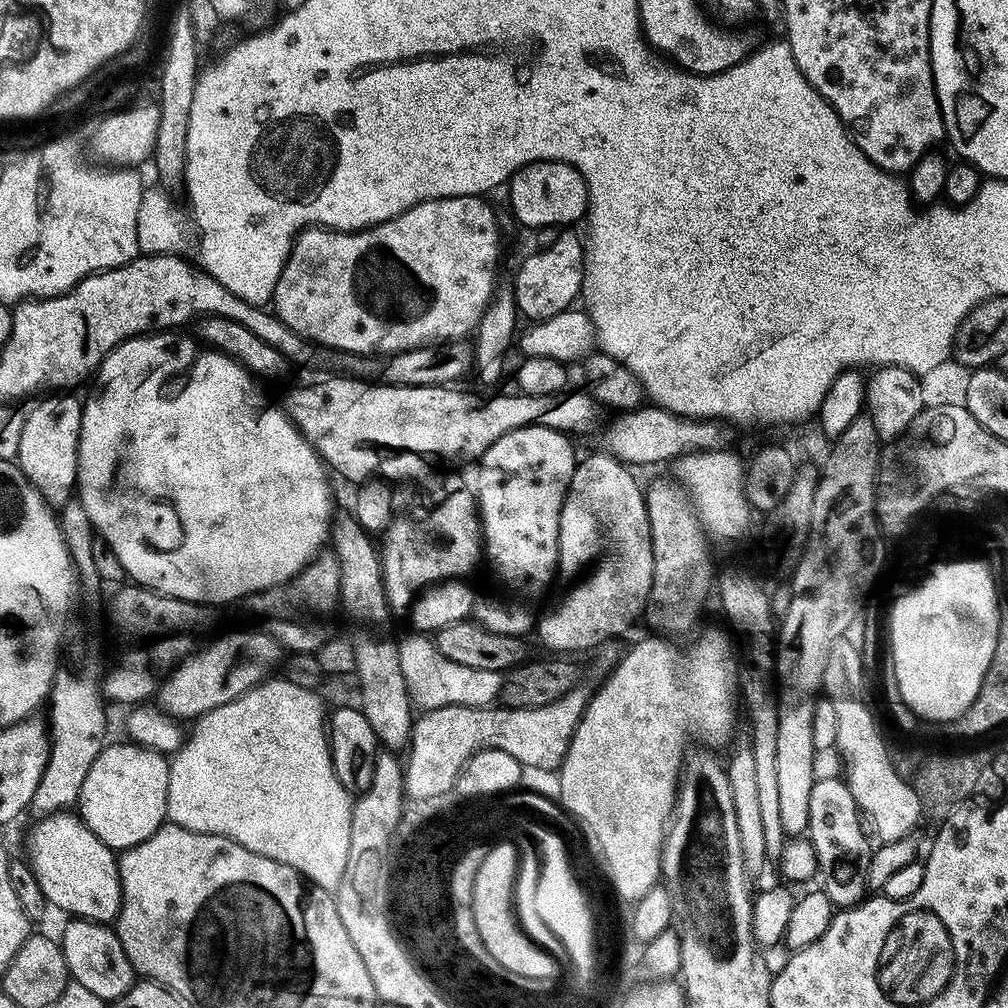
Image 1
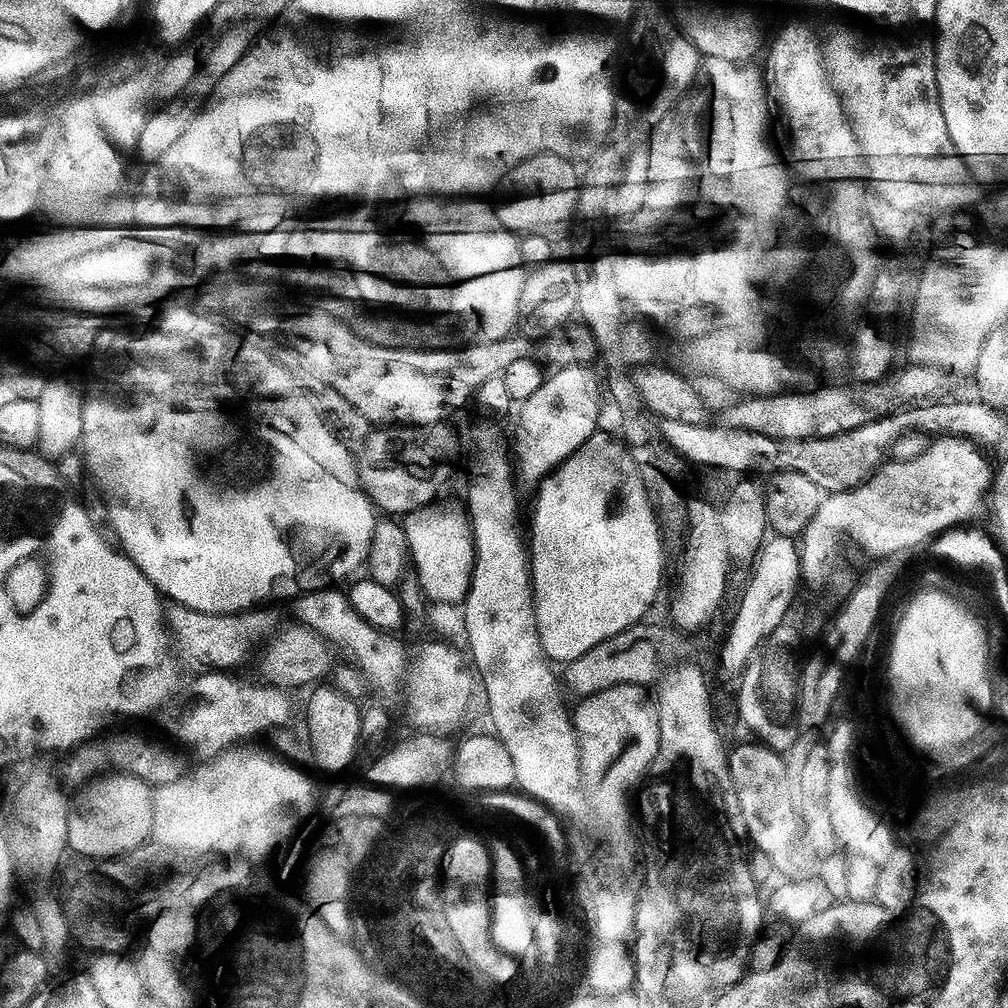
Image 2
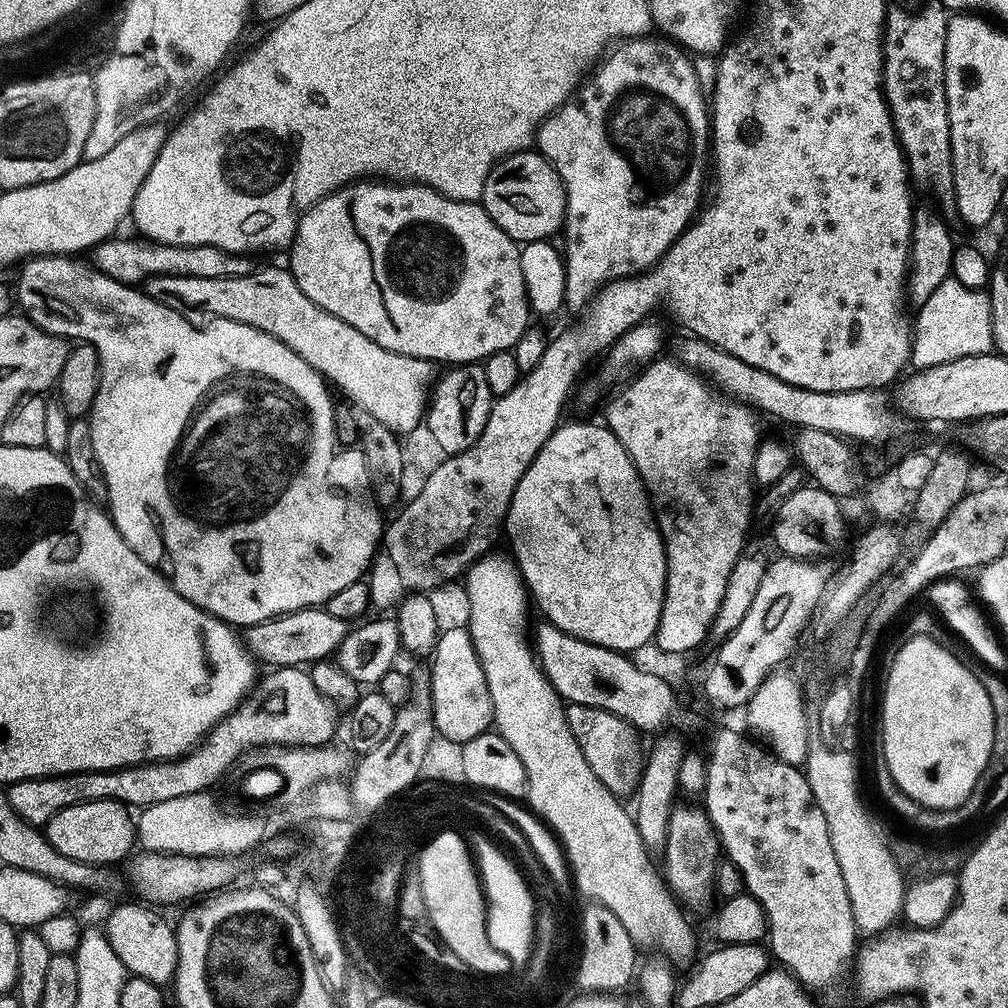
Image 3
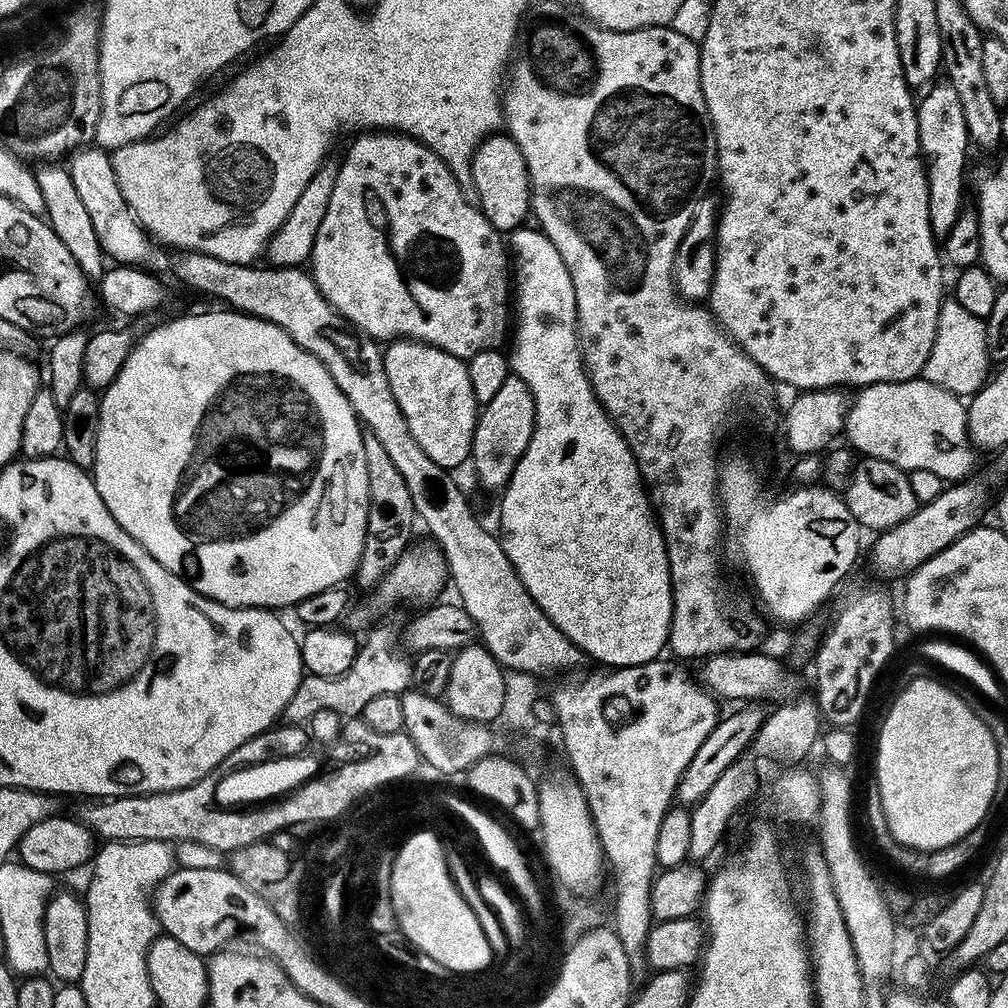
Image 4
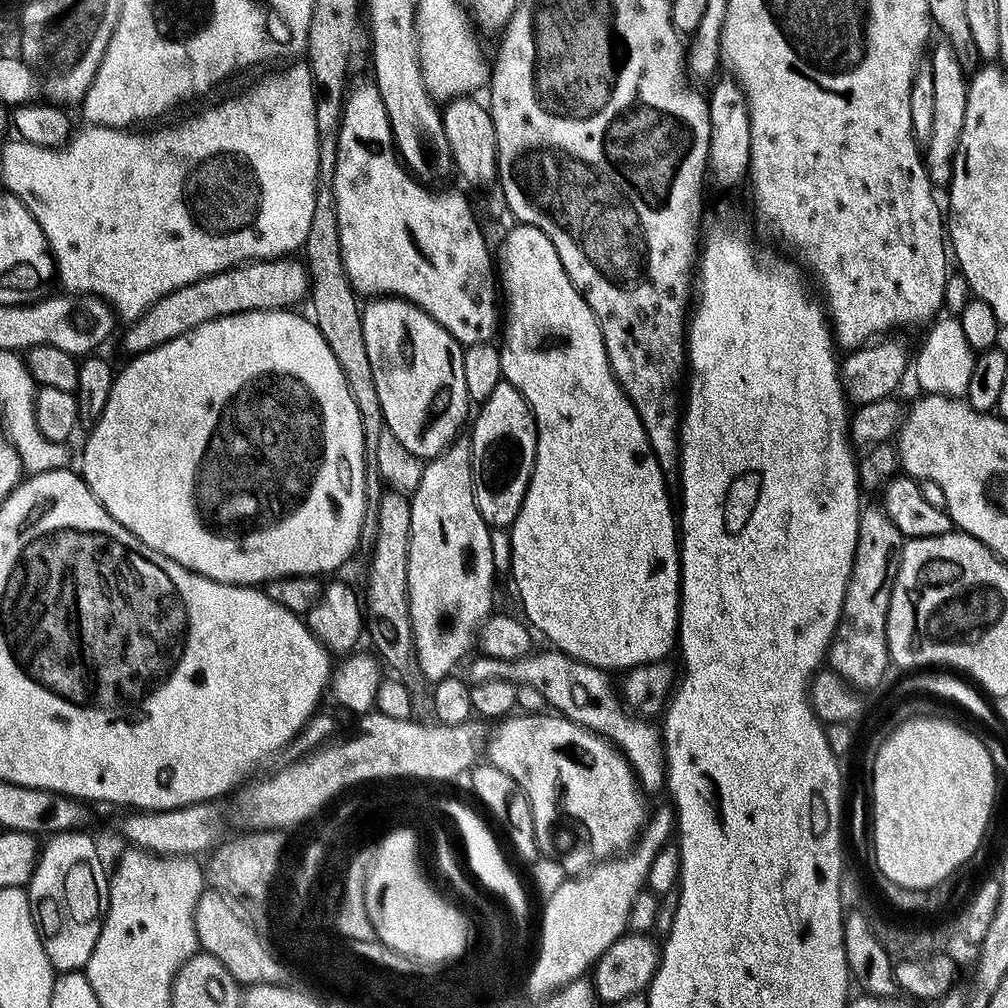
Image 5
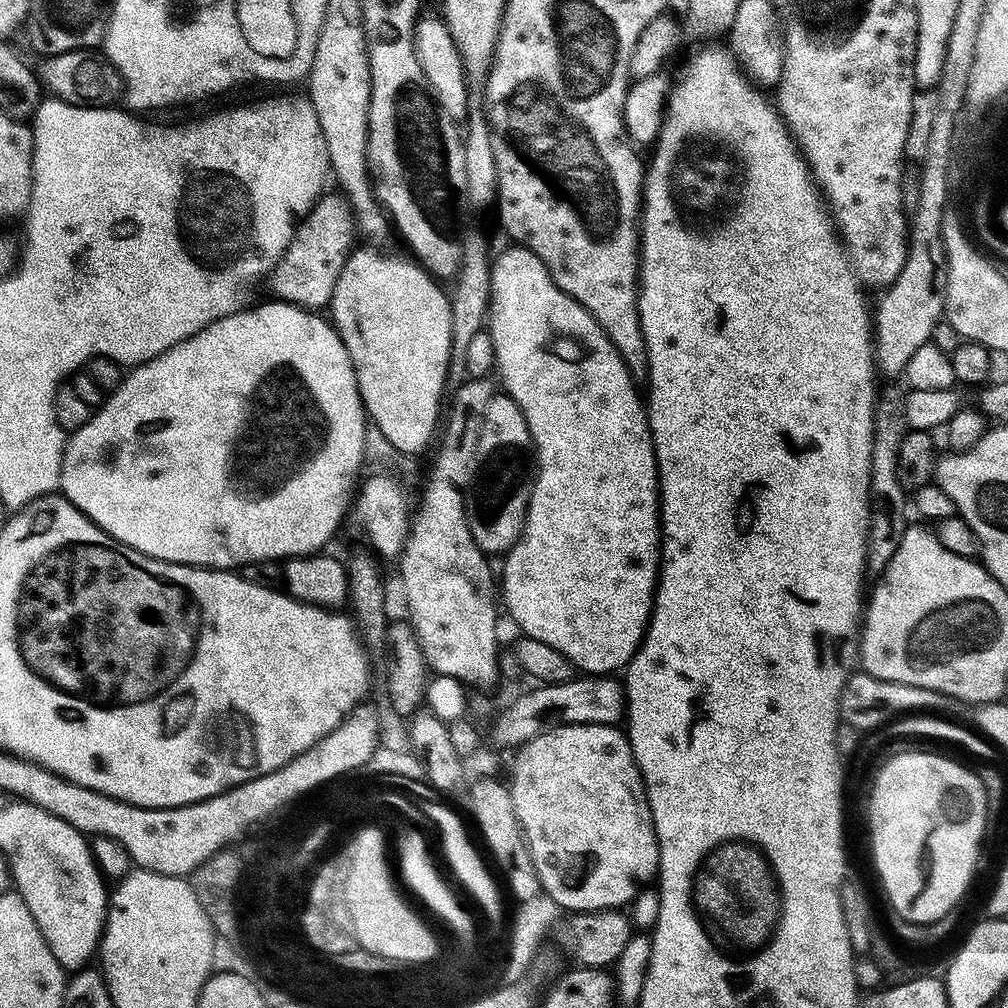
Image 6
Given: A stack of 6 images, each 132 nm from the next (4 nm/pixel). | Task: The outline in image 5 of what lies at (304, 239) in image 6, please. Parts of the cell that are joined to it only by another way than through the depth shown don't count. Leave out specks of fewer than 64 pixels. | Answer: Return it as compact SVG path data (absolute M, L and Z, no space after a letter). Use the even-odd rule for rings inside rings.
M257 258L213 276L190 282L170 294L160 296L149 308L127 325L124 348L128 354L151 352L168 340L185 336L191 328L239 312L288 310L309 295L308 269L296 258Z

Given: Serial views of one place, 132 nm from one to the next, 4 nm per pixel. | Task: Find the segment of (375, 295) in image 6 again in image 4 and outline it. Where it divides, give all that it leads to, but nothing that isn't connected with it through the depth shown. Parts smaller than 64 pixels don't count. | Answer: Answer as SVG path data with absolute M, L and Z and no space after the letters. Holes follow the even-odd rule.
M401 338L383 349L384 369L390 390L410 426L410 434L438 462L438 466L456 470L472 454L478 405L470 382L468 365L463 359L421 340Z

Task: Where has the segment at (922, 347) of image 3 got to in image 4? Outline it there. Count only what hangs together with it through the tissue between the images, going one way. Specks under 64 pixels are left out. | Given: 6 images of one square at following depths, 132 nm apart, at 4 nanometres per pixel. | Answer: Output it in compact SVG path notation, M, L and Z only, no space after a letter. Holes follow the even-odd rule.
M951 298L945 299L938 314L938 334L934 338L934 350L926 362L922 376L931 384L937 384L961 398L971 398L984 387L989 379L990 361L986 350L986 326L979 316L970 314Z

